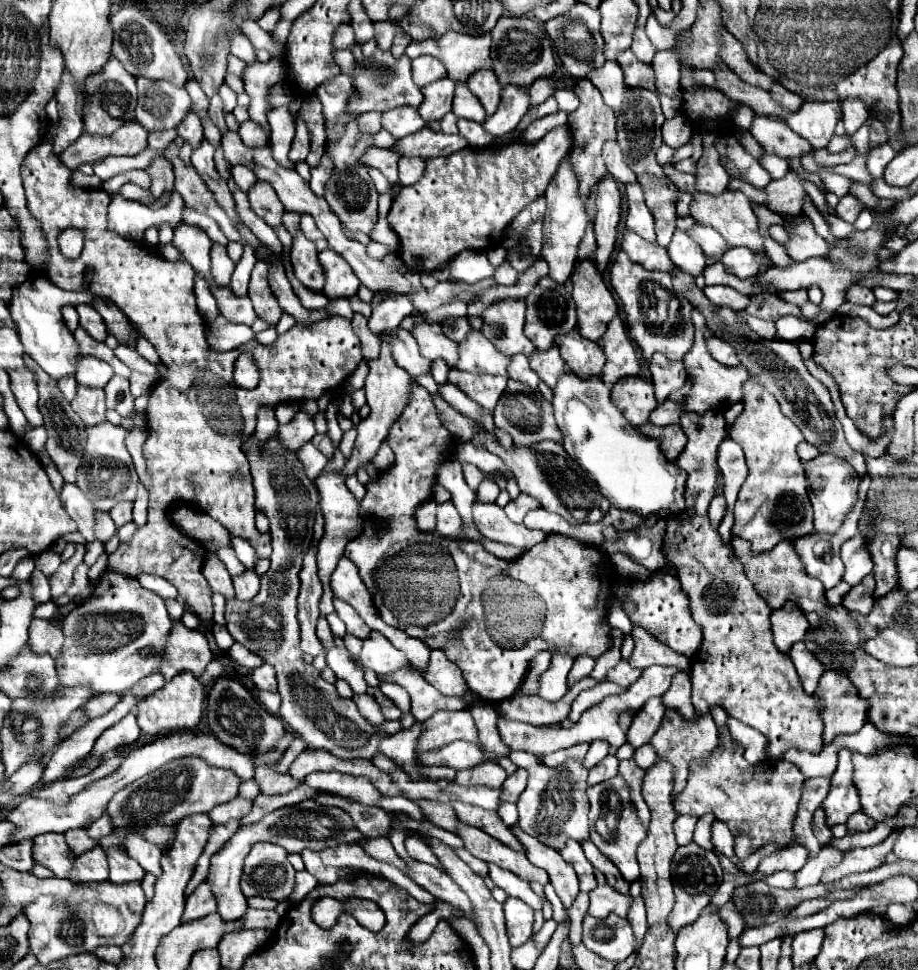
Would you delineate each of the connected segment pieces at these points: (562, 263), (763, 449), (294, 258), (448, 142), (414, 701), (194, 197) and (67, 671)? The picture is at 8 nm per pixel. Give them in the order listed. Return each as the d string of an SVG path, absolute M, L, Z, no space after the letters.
M565 157L559 165L557 175L553 177L553 181L549 183L545 197L547 197L547 213L545 213L545 223L543 223L543 249L541 249L541 257L547 261L549 265L549 277L557 283L565 283L573 269L575 269L575 261L577 261L577 249L579 249L579 241L585 235L585 227L591 221L591 213L585 207L585 201L579 199L579 191L577 191L579 183L575 177L575 171L569 163L569 157Z
M755 379L743 385L745 411L731 425L729 437L745 451L749 475L739 489L733 507L733 533L753 545L753 551L771 551L779 541L807 535L813 531L813 509L807 499L807 479L796 448L803 435L797 425L785 417L777 399Z
M303 233L293 237L291 263L293 263L295 277L305 287L309 287L311 291L317 291L317 293L323 291L325 271L321 269L321 263L319 263L319 251Z
M425 127L409 137L395 141L395 145L391 145L391 151L399 153L401 157L431 159L431 157L449 155L449 153L455 153L467 147L469 143L461 135L445 135L445 133Z
M397 669L397 673L387 673L381 675L381 681L387 683L397 683L401 685L409 695L411 695L411 713L413 717L423 723L429 719L435 711L457 711L463 709L463 699L459 697L443 697L429 685L415 669Z
M171 143L165 149L165 157L169 157L169 161L173 163L173 171L175 171L175 191L179 191L179 195L183 197L185 205L209 215L225 233L225 237L229 241L239 241L245 247L249 243L245 243L239 235L239 231L235 229L233 221L227 217L227 213L217 205L217 201L213 199L213 193L207 189L207 185L203 183L203 179L197 175L197 171L193 167L187 167L181 159L179 159L179 147L175 143Z
M109 569L103 571L93 595L79 603L61 621L61 629L65 629L65 645L61 657L55 659L61 685L89 687L93 695L121 695L143 677L157 673L171 619L163 601L155 597L159 595L143 589L135 577L125 577Z

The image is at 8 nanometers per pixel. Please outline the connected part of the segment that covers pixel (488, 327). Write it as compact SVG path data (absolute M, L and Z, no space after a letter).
M503 299L491 303L483 313L481 333L509 357L523 353L535 353L535 345L523 335L525 325L525 301L523 299Z

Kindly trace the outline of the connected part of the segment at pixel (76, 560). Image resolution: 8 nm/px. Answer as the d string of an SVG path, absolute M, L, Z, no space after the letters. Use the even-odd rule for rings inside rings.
M77 545L73 557L71 557L69 561L63 561L63 563L59 565L59 569L57 569L53 575L47 577L47 579L49 579L49 585L51 585L51 595L53 595L53 597L63 595L65 589L71 585L71 581L73 581L73 571L75 571L75 567L83 561L83 553L85 553L85 547L83 547L83 545Z

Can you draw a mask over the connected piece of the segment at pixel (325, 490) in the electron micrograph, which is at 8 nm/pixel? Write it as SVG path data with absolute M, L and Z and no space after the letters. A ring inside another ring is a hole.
M321 473L317 477L317 489L319 489L319 497L321 497L321 509L325 513L325 535L321 537L319 545L317 545L317 565L319 565L319 579L323 583L323 597L319 603L321 615L329 615L333 613L333 591L331 591L331 573L337 567L337 561L341 559L345 545L349 541L353 541L353 537L357 537L357 533L361 533L363 525L365 525L365 513L361 513L359 501L351 495L351 491L345 487L341 473Z

